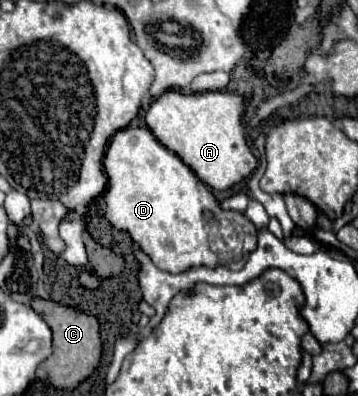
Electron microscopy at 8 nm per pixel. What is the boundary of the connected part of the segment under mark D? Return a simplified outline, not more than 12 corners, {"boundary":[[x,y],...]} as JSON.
{"boundary":[[147,127],[107,147],[105,217],[163,271],[225,265],[209,187]]}

